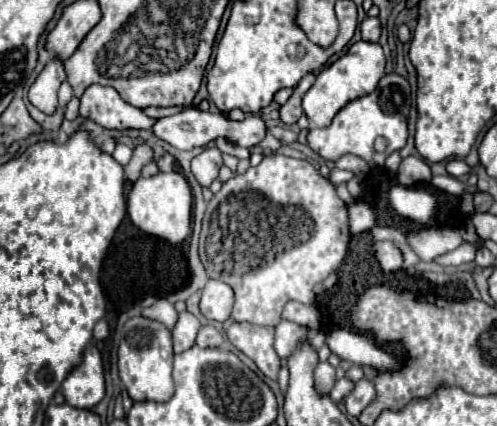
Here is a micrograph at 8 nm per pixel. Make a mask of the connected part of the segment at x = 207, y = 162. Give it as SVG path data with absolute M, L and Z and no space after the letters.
M206 147L192 159L192 173L202 187L208 187L222 167L222 153L218 147Z

